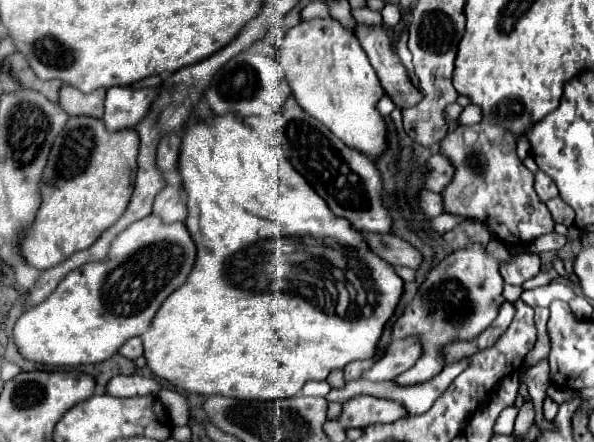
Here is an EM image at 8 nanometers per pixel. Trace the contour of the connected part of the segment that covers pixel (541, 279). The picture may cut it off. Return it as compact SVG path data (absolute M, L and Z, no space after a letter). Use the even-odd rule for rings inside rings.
M554 269L541 270L537 276L526 281L522 286L524 290L549 284L552 280L559 277Z

